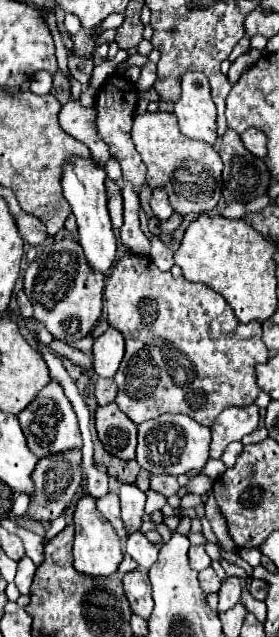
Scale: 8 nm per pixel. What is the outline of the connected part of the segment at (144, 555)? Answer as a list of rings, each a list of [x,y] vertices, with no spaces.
[[[135,532],[133,538],[127,540],[125,544],[127,554],[139,564],[141,570],[149,570],[149,566],[153,566],[153,562],[157,562],[157,552],[159,546],[151,544],[143,532]]]

